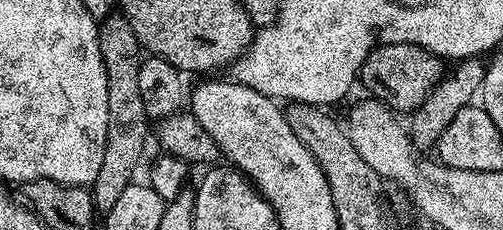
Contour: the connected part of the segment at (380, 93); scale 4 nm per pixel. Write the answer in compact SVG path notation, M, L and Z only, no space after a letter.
M383 43L368 53L362 63L360 83L380 103L385 103L395 113L413 113L426 100L428 93L440 82L444 63L439 56L411 43Z

